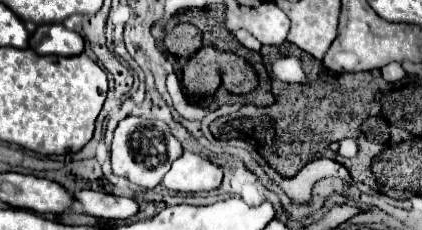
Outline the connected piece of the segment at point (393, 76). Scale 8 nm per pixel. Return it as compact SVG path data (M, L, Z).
M391 62L387 66L381 68L381 76L387 80L387 82L399 82L403 76L405 76L405 70L401 68L399 62Z

